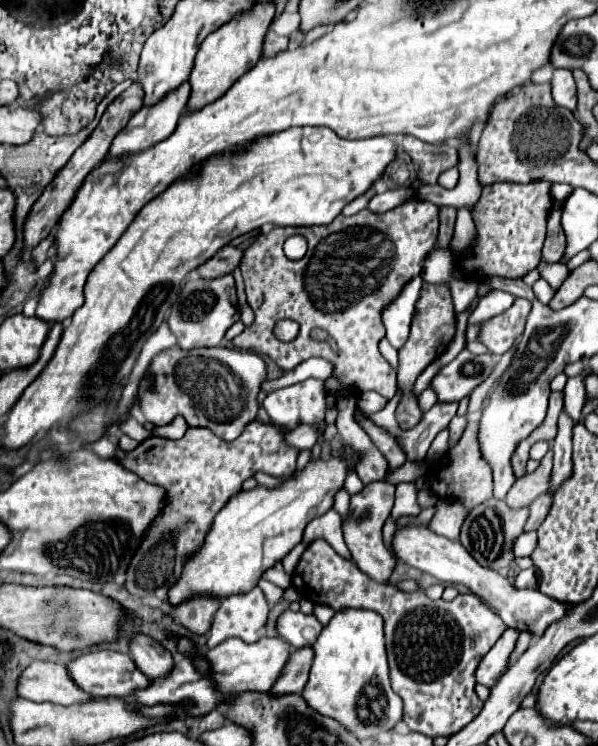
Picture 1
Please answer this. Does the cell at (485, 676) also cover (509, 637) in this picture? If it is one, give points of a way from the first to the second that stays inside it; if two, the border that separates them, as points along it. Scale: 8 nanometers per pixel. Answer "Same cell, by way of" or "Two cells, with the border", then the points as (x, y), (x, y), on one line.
Same cell, by way of (488, 674)

